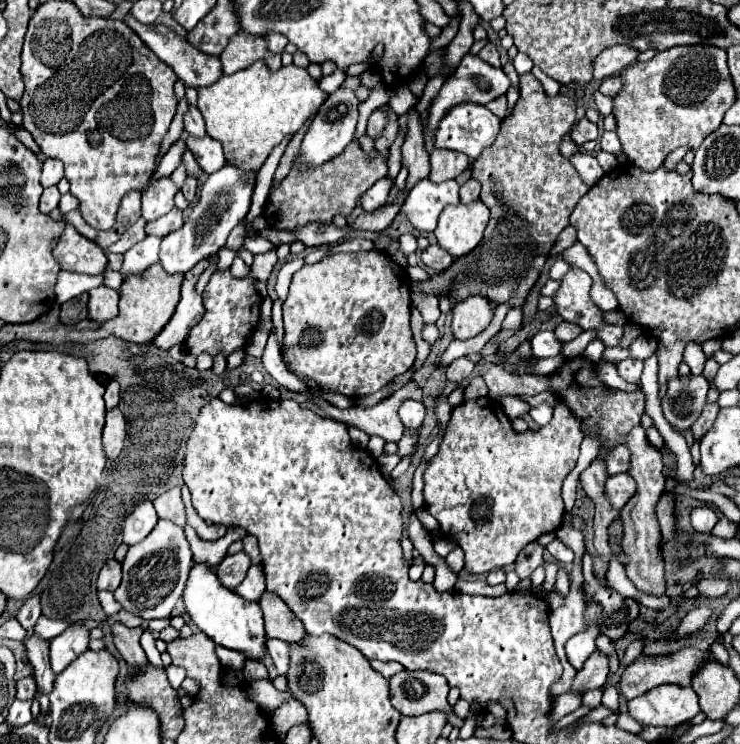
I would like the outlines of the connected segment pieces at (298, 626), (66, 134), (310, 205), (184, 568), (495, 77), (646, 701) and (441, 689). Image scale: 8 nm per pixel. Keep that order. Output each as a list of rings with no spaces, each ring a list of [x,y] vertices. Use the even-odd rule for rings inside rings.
[[[266,591],[264,597],[260,599],[260,607],[264,611],[268,639],[280,639],[284,643],[302,643],[306,635],[304,625],[294,617],[286,603],[278,599],[278,595]]]
[[[46,1],[46,3],[40,3],[38,9],[32,13],[30,25],[26,31],[26,39],[24,39],[20,73],[22,73],[24,85],[26,85],[26,91],[20,99],[22,115],[24,115],[22,127],[32,133],[32,137],[36,139],[36,143],[40,145],[40,149],[46,157],[60,159],[64,163],[64,177],[70,183],[70,193],[80,201],[80,213],[86,219],[86,223],[94,229],[110,229],[110,225],[114,225],[114,221],[116,221],[116,211],[120,207],[122,197],[132,189],[144,189],[148,185],[152,173],[156,171],[156,155],[158,155],[160,143],[162,143],[162,139],[170,127],[170,121],[176,113],[176,97],[174,97],[174,89],[172,89],[178,79],[176,73],[166,63],[162,63],[144,45],[144,41],[128,25],[124,25],[124,21],[84,17],[82,13],[78,13],[78,7],[72,1]]]
[[[352,141],[346,151],[328,161],[322,167],[314,167],[310,171],[290,171],[290,175],[282,181],[282,185],[268,195],[268,207],[266,217],[270,223],[278,229],[296,229],[300,225],[306,225],[310,221],[318,223],[330,223],[334,215],[350,215],[356,203],[360,201],[362,193],[370,189],[378,179],[386,177],[386,157],[380,153],[376,159],[368,161],[364,151],[356,141]],[[308,209],[308,211],[306,211]]]
[[[160,519],[154,533],[130,547],[122,561],[122,583],[114,591],[118,603],[130,611],[140,615],[142,619],[168,619],[176,601],[182,597],[188,573],[192,569],[192,551],[186,541],[184,529],[174,525],[172,521]]]
[[[464,55],[464,59],[460,61],[460,65],[452,73],[452,77],[446,79],[446,83],[442,85],[438,97],[432,101],[428,127],[432,131],[436,131],[438,121],[442,119],[442,115],[446,115],[448,109],[452,109],[452,105],[458,105],[462,101],[472,101],[472,103],[478,103],[478,105],[486,105],[486,103],[494,101],[496,97],[504,95],[508,91],[508,87],[510,87],[510,79],[506,77],[506,73],[502,69],[496,69],[496,67],[484,63],[482,59],[478,59],[478,55]]]
[[[660,685],[628,703],[628,713],[642,725],[676,727],[700,713],[692,687]]]
[[[402,671],[388,679],[390,687],[390,701],[394,709],[402,715],[422,715],[428,711],[446,711],[450,725],[461,728],[462,719],[458,719],[446,697],[448,697],[448,683],[442,675],[432,671]]]

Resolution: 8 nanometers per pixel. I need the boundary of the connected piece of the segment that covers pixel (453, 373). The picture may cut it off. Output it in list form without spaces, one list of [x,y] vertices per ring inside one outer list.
[[[460,357],[460,359],[456,359],[456,361],[452,361],[452,363],[448,365],[448,369],[446,369],[446,379],[448,379],[450,383],[464,383],[464,379],[470,377],[472,369],[474,369],[474,363],[472,363],[468,357]]]

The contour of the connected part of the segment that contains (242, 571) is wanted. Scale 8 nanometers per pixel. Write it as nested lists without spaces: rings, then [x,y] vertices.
[[[244,551],[236,555],[226,555],[218,567],[218,579],[224,587],[232,589],[246,577],[248,567],[250,567],[250,557],[246,557]]]

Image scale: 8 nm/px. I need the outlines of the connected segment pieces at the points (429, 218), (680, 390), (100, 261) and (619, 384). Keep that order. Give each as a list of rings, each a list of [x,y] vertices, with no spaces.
[[[422,179],[406,197],[402,215],[408,217],[416,229],[434,231],[442,209],[446,205],[458,205],[458,201],[456,181],[432,183],[430,179]]]
[[[704,375],[672,377],[666,383],[666,397],[662,399],[662,413],[676,431],[686,431],[700,417],[706,405],[710,383]]]
[[[66,225],[62,237],[54,245],[54,257],[60,261],[64,271],[84,273],[84,275],[100,275],[108,267],[106,253],[88,241],[72,225]]]
[[[598,362],[596,363],[596,369],[594,371],[601,381],[620,391],[638,391],[638,389],[640,389],[640,385],[626,383],[626,381],[619,376],[615,365],[612,363]]]

